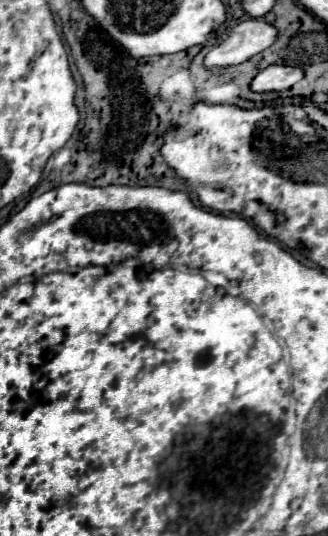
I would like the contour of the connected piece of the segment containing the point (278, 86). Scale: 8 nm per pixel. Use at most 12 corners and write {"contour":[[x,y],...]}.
{"contour":[[268,65],[252,91],[286,91],[304,77],[304,69]]}

